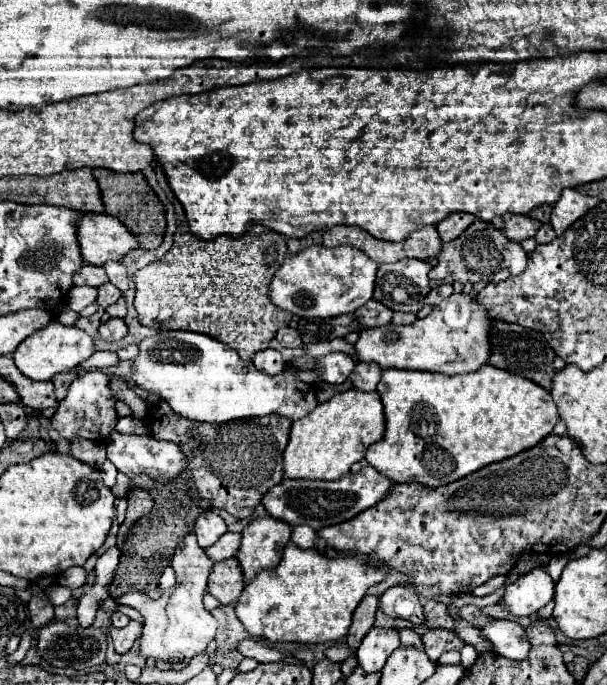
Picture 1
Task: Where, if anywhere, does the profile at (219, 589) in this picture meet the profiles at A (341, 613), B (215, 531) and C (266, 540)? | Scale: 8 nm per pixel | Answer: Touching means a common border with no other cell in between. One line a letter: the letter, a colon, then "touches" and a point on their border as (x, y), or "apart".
A: touches (240, 594)
B: apart
C: touches (241, 569)

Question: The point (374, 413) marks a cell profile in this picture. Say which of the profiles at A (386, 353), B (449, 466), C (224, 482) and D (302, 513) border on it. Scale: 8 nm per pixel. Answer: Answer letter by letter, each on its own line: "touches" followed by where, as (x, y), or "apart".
A: apart
B: touches (384, 423)
C: touches (284, 448)
D: touches (316, 479)

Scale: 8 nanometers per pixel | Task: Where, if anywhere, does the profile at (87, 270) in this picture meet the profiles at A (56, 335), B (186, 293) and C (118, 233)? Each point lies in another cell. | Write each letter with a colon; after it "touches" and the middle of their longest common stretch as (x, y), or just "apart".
A: apart
B: apart
C: touches (93, 264)

